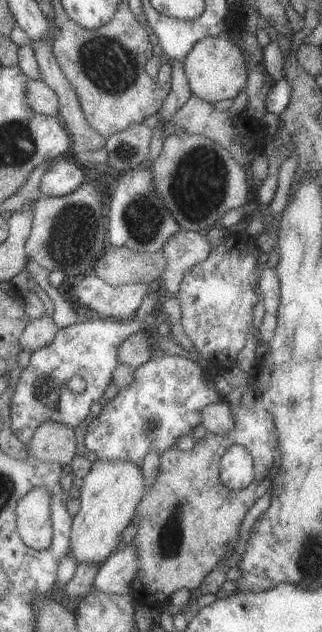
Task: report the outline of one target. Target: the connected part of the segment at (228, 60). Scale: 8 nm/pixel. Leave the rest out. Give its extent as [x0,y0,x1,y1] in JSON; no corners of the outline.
[183,31,247,104]

